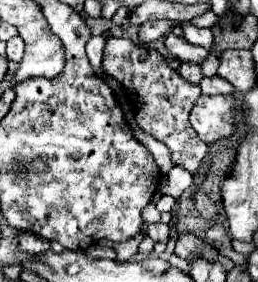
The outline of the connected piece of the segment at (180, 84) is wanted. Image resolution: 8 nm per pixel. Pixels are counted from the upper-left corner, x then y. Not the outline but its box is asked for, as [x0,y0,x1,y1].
[102,37,208,175]

